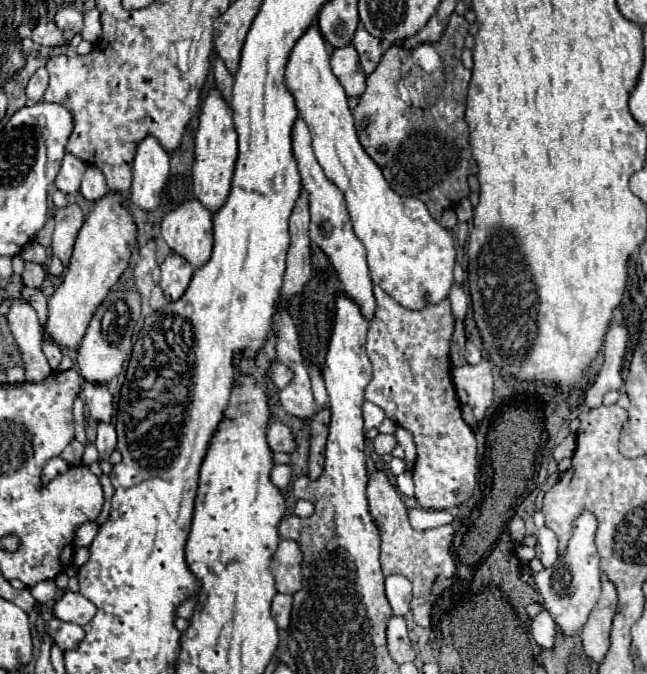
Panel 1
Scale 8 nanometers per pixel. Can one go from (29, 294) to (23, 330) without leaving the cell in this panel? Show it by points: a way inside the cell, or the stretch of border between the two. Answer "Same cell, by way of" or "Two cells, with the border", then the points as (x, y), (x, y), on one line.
Two cells, with the border (21, 298), (25, 299), (27, 301), (27, 304), (30, 304), (35, 309), (35, 312), (38, 314), (39, 322), (42, 327)

